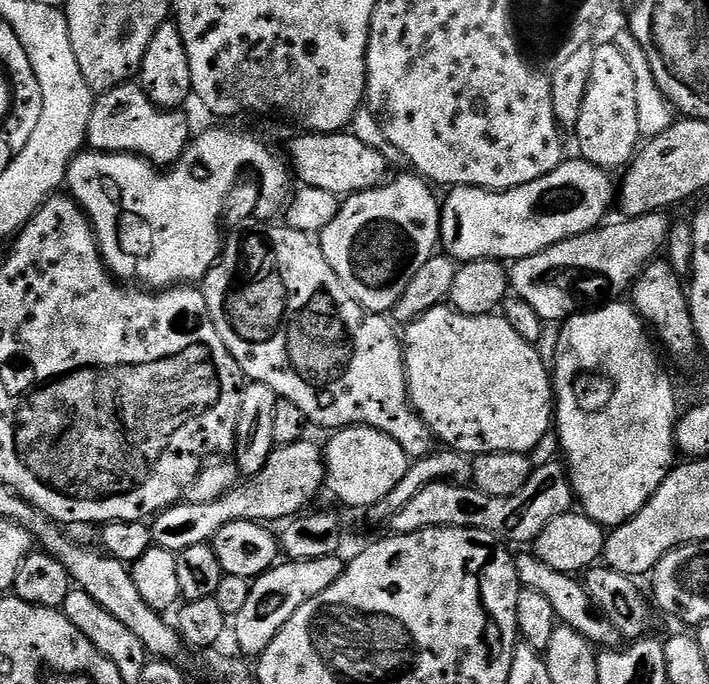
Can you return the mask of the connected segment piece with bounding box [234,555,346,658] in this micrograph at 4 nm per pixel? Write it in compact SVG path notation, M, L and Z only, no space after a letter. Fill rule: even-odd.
M339 555L318 558L317 560L288 560L277 563L276 567L263 572L251 581L250 598L246 598L246 606L234 618L236 624L236 644L245 652L245 657L259 658L274 642L278 630L298 614L298 610L310 598L322 594L344 573L345 561Z

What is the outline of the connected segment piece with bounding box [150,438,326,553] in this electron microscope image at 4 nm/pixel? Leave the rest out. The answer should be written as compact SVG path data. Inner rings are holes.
M305 438L293 444L273 447L266 466L262 466L257 476L245 479L214 502L173 504L151 521L153 545L177 553L189 546L211 544L218 530L222 530L222 526L230 526L230 522L284 522L301 515L309 507L307 504L319 494L320 488L322 492L326 484L324 453L321 445L311 444L310 440Z

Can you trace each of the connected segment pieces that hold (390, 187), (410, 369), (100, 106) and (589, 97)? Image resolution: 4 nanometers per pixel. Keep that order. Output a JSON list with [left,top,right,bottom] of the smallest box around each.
[[318,174,441,313],[402,306,554,458],[86,83,194,170],[574,42,642,170]]

